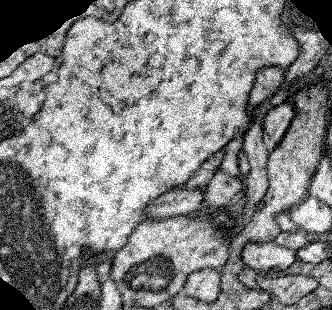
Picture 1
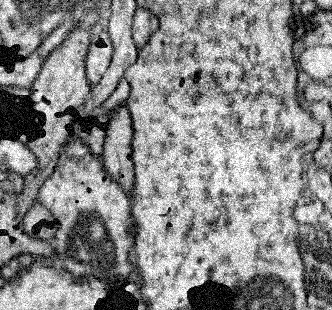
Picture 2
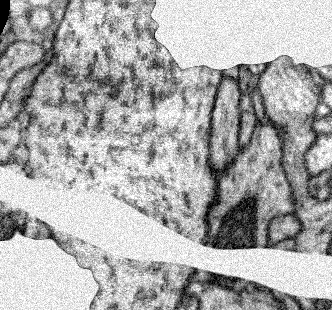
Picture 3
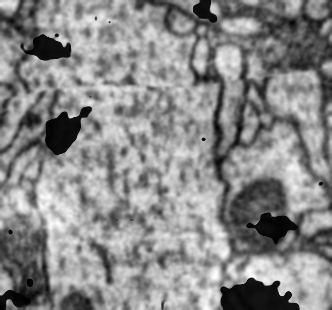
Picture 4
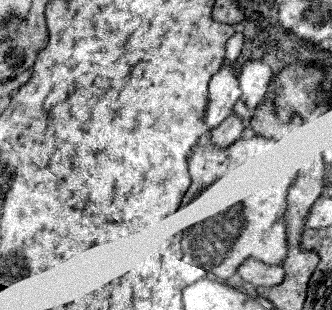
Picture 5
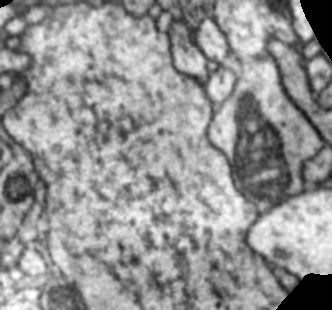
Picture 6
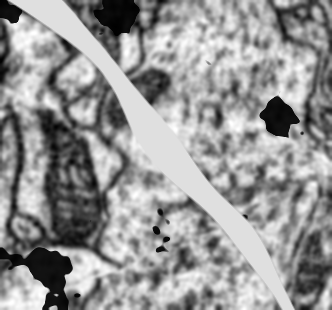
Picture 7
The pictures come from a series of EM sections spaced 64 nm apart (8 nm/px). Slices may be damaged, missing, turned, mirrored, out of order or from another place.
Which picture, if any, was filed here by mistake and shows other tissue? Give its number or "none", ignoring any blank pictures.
none

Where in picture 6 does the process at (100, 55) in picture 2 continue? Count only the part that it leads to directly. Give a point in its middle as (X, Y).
(211, 41)

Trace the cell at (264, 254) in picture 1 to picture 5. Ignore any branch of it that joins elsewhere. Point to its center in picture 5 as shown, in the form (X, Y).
(326, 212)

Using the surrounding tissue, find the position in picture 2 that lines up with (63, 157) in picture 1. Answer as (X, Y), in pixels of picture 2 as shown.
(237, 231)

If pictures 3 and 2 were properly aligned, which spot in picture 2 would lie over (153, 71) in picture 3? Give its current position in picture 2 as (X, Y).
(195, 94)

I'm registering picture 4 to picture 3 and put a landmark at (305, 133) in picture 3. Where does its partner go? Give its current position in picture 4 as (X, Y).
(312, 135)

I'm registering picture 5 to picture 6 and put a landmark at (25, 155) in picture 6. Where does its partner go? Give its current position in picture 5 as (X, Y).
(43, 39)

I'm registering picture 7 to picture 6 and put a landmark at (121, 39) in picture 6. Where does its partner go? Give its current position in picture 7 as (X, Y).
(191, 7)

